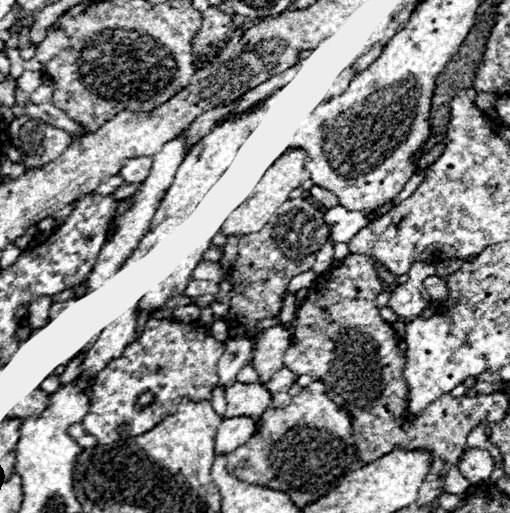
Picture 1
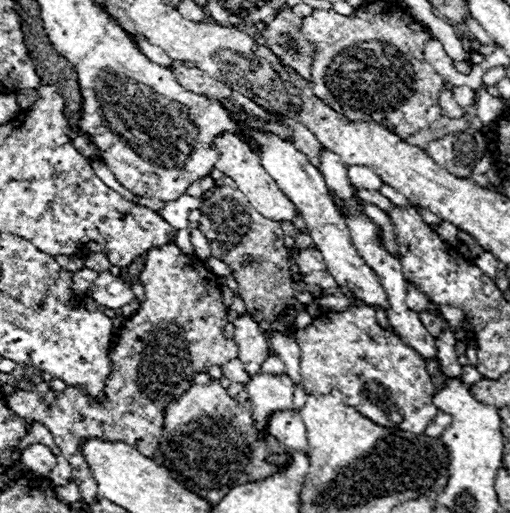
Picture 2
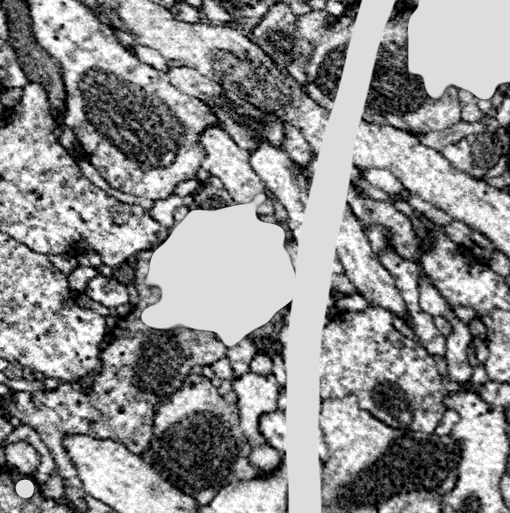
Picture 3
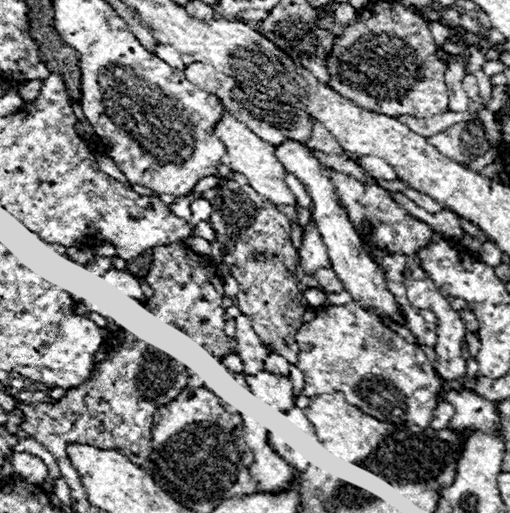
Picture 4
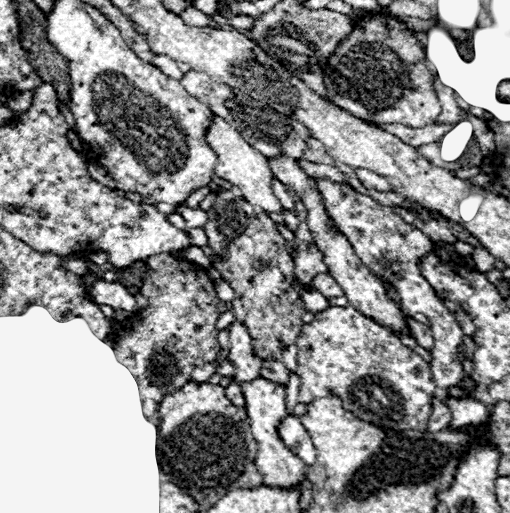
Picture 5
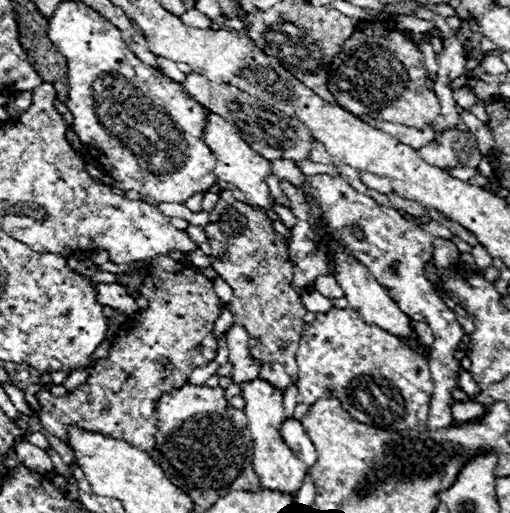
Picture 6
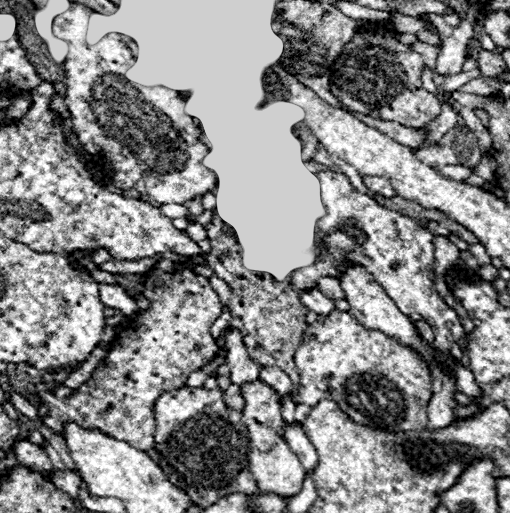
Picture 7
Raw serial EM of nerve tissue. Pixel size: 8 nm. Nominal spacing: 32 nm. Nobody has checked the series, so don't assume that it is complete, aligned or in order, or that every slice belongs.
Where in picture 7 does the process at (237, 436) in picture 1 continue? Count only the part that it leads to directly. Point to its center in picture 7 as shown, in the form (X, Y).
(304, 450)

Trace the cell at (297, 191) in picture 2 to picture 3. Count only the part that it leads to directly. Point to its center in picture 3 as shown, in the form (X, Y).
(277, 172)

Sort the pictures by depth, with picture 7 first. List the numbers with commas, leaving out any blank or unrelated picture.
7, 6, 5, 4, 3, 2, 1

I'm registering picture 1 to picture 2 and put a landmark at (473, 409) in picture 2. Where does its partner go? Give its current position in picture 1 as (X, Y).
(47, 418)

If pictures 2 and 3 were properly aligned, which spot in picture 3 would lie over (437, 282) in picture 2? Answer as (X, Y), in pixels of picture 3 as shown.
(451, 284)

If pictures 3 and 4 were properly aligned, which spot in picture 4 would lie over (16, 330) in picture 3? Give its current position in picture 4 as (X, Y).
(13, 341)

